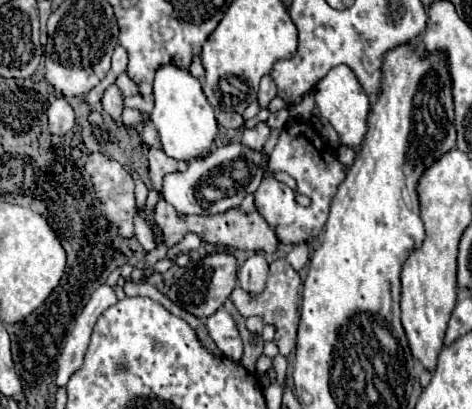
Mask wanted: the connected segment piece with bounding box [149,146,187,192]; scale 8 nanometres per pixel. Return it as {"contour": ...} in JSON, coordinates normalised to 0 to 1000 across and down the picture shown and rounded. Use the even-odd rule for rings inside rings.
{"contour":[[[324,362],[316,367],[316,411],[320,411],[320,445],[324,445],[324,460],[333,469],[345,465],[345,435],[362,421],[383,421],[383,416],[396,416],[396,401],[383,396],[383,391],[362,391],[345,367],[337,362]]]}

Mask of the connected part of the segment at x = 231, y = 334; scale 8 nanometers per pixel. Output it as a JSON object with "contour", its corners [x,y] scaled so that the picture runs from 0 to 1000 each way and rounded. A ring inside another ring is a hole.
{"contour":[[[460,758],[451,773],[439,778],[439,807],[460,851],[494,885],[511,880],[515,866],[515,841],[502,812],[502,797],[481,758]]]}

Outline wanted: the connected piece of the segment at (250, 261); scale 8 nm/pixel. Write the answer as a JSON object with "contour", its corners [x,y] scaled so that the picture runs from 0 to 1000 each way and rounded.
{"contour":[[[536,621],[532,631],[523,631],[515,641],[515,650],[506,655],[511,704],[532,714],[532,719],[549,719],[561,704],[566,660],[570,660],[570,645],[566,645],[557,621]]]}

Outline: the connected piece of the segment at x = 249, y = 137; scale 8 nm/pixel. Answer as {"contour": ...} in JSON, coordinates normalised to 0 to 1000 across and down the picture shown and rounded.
{"contour":[[[549,298],[544,308],[515,318],[515,352],[528,357],[532,367],[553,367],[566,337],[570,337],[570,308],[561,298]]]}

